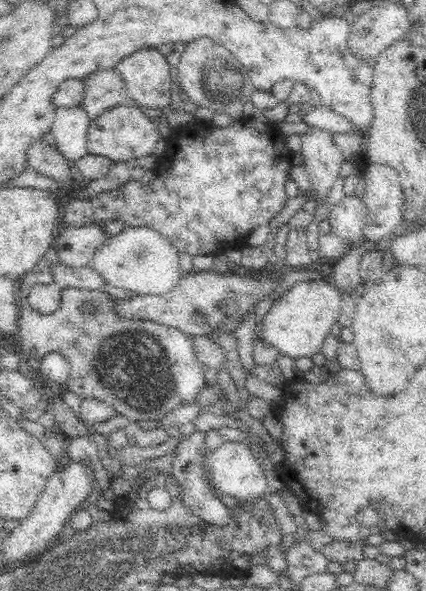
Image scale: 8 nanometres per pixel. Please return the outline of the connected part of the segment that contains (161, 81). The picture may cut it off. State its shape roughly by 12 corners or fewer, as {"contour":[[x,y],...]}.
{"contour":[[137,51],[114,67],[128,103],[170,108],[169,63]]}

